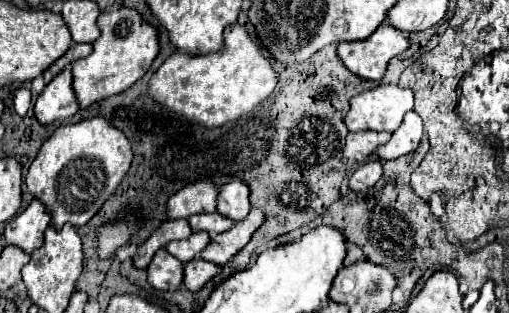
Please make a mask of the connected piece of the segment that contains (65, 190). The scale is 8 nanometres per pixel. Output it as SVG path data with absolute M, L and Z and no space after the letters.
M103 117L85 119L75 125L59 125L41 145L27 171L25 185L35 199L45 203L55 229L65 223L81 227L115 193L131 165L131 159L133 151L129 139Z

